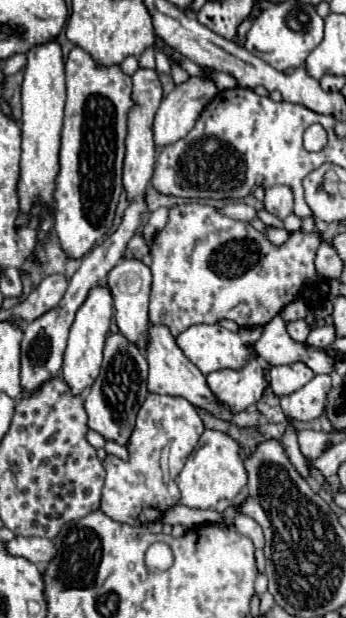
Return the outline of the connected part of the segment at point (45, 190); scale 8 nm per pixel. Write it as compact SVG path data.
M53 38L45 44L37 44L27 52L25 80L23 80L23 154L21 154L21 214L17 226L25 226L29 220L29 208L35 200L43 206L53 202L53 180L59 168L59 144L63 128L63 106L65 106L65 62L61 44Z

